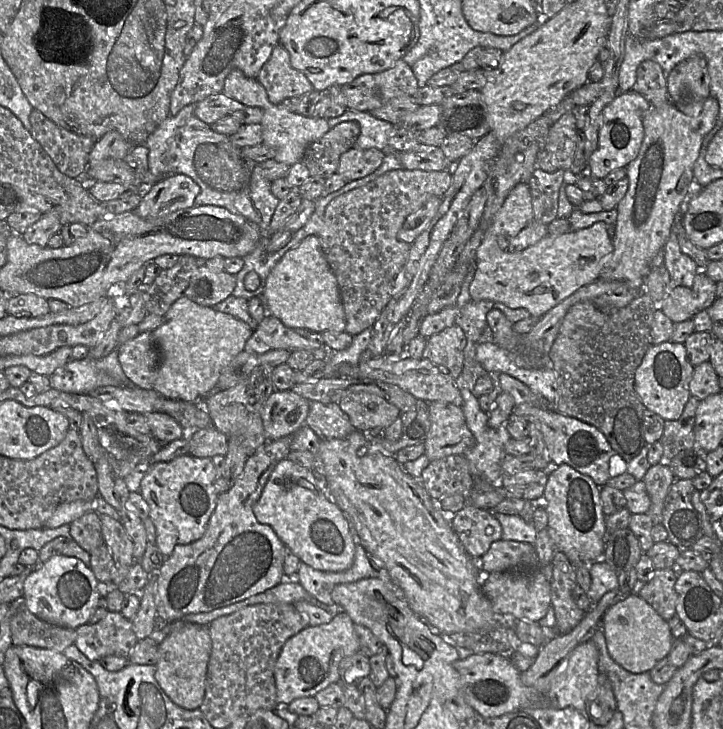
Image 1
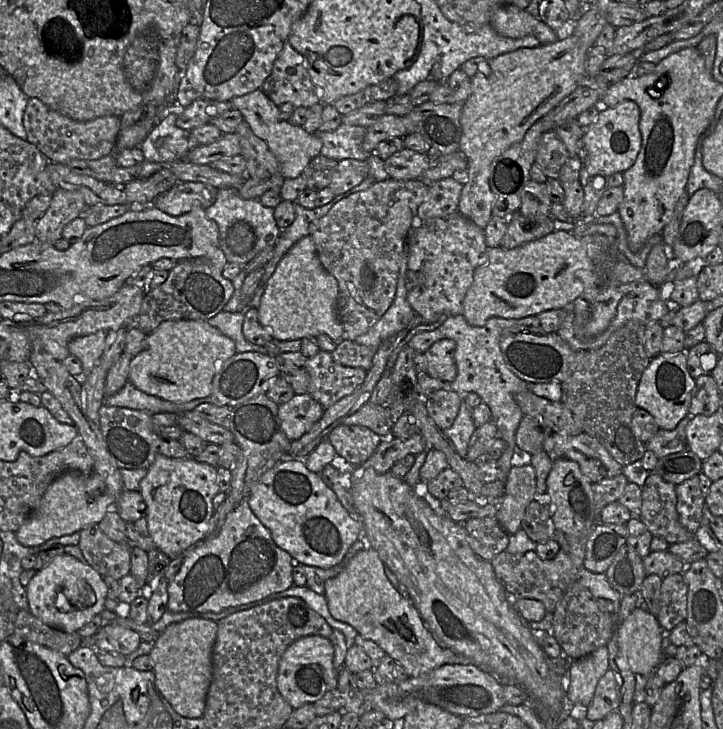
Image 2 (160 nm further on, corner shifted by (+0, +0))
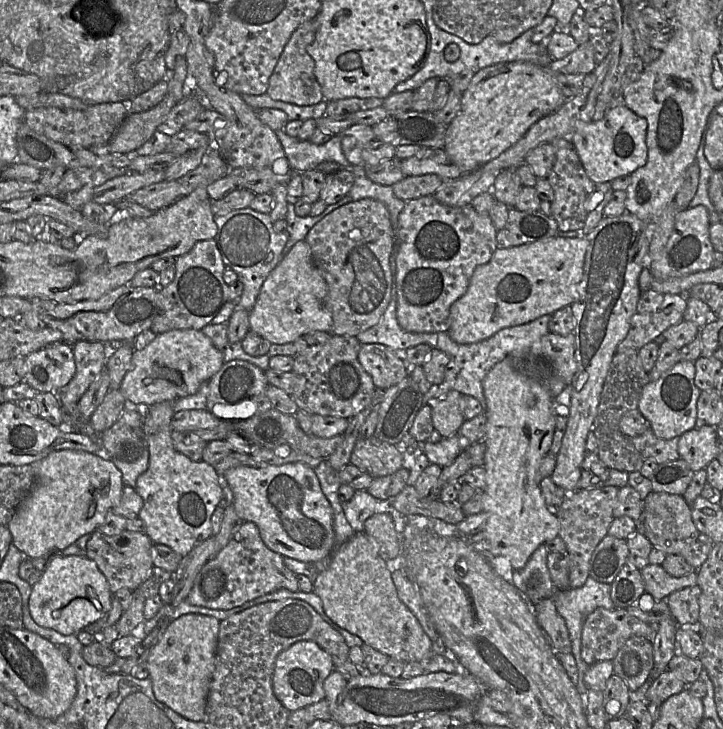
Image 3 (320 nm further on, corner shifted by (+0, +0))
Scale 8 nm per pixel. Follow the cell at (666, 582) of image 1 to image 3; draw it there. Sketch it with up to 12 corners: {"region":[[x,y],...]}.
{"region":[[700,587],[675,591],[667,603],[678,627],[696,627]]}

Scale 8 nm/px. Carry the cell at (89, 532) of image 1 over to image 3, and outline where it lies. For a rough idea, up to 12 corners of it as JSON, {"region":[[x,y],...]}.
{"region":[[96,529],[86,556],[113,594],[134,591],[154,567],[153,542],[125,529]]}

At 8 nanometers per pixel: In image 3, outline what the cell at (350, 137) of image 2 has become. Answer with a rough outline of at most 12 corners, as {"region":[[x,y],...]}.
{"region":[[275,133],[295,172],[334,161],[354,166],[343,153],[340,135],[325,144]]}

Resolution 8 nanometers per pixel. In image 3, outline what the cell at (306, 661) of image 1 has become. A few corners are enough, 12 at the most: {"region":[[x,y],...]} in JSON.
{"region":[[302,640],[280,652],[274,695],[290,712],[325,698],[330,654]]}

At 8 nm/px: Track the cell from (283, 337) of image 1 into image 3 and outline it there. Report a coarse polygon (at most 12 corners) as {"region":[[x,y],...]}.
{"region":[[362,344],[358,361],[376,388],[410,375],[402,355],[382,344]]}

